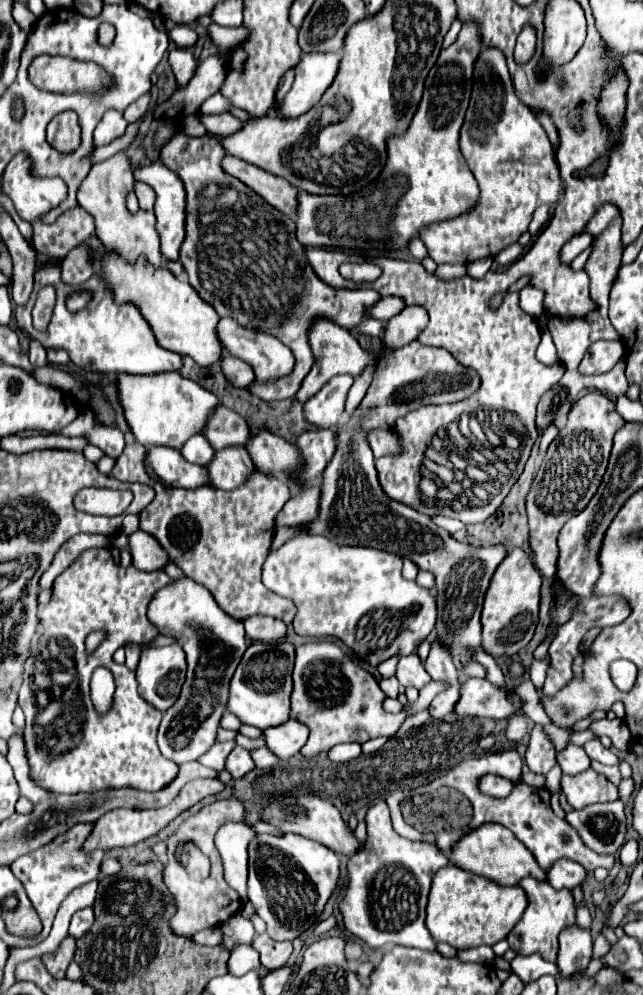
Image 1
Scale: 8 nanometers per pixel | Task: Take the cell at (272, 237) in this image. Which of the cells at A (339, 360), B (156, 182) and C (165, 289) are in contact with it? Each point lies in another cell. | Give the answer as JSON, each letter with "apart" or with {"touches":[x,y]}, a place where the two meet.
{"A":{"touches":[311,347]},"B":{"touches":[185,202]},"C":{"touches":[200,296]}}

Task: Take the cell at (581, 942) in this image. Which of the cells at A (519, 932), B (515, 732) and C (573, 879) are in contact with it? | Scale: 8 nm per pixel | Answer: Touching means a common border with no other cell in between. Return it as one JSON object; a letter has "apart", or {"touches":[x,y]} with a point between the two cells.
{"A":{"touches":[558,938]},"B":"apart","C":"apart"}

